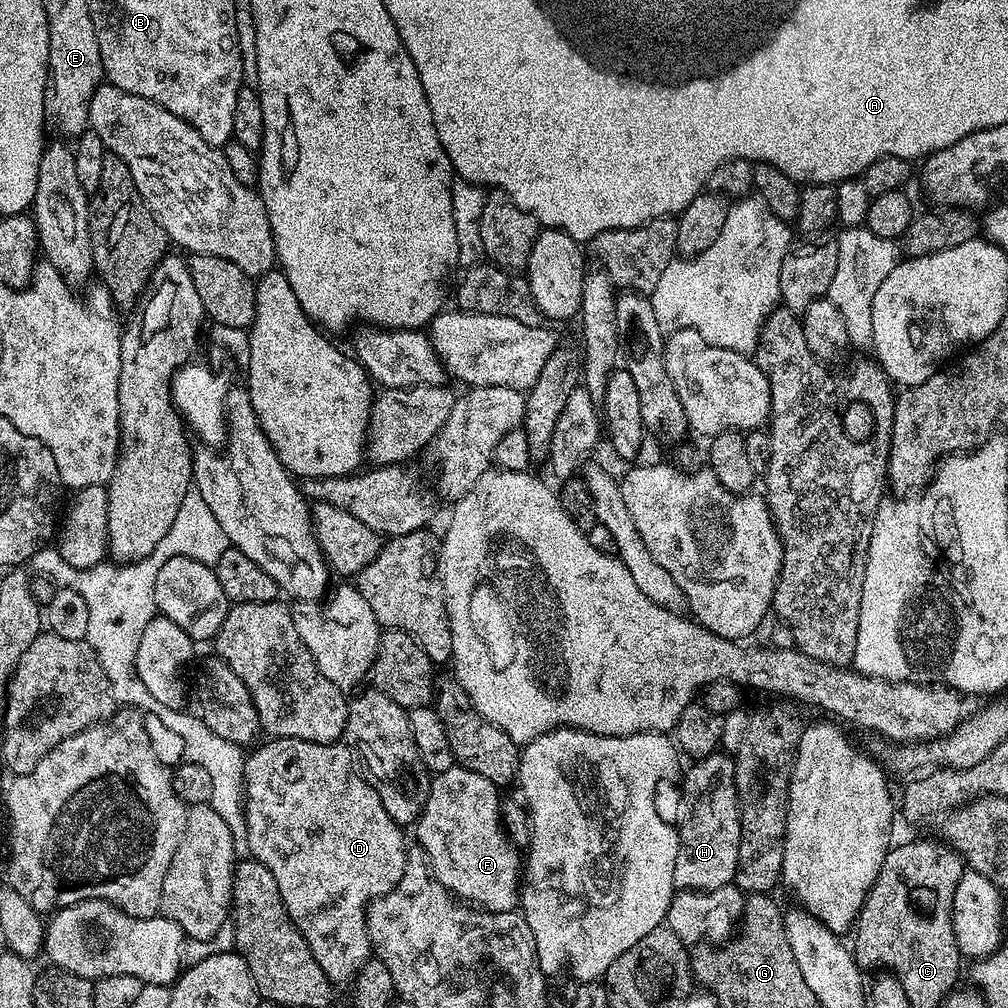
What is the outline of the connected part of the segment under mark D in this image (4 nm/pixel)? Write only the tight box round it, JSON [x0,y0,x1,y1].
[244,736,408,986]

